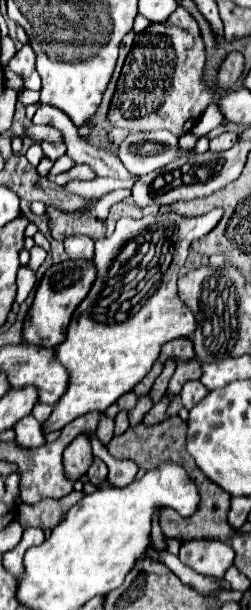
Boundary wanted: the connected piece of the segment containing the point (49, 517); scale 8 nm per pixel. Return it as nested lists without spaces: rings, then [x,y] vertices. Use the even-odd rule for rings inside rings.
[[[73,490],[71,494],[67,494],[59,500],[45,498],[45,500],[39,500],[35,504],[21,504],[17,508],[17,520],[23,528],[27,528],[27,526],[39,526],[43,530],[53,528],[59,522],[59,516],[63,512],[67,512],[67,508],[71,504],[77,504],[83,496],[85,496],[83,490],[79,490],[79,492]]]

